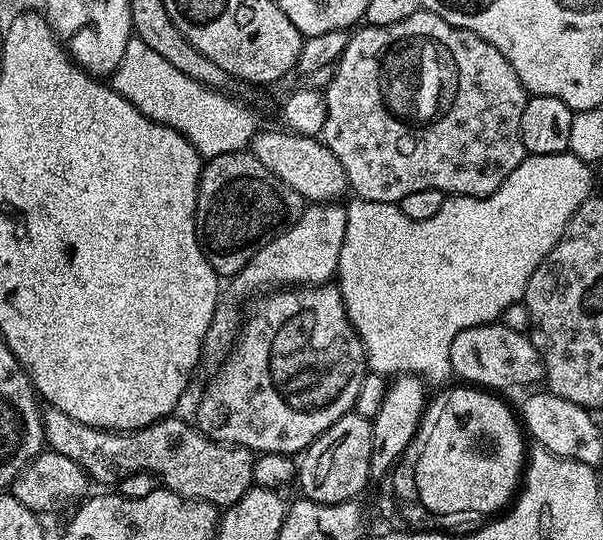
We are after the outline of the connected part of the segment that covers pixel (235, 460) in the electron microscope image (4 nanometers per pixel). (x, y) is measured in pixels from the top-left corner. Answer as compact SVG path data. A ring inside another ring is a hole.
M50 406L42 409L43 439L46 447L57 454L65 454L72 462L77 462L81 470L87 473L92 481L103 484L107 476L112 476L116 481L129 474L138 472L152 472L161 481L162 487L184 496L190 500L204 500L210 504L226 510L236 504L242 496L254 485L253 466L256 453L250 448L243 448L239 444L221 444L218 440L209 440L198 428L176 418L164 418L155 424L144 428L136 428L134 432L113 432L106 428L85 426L85 422L77 422L77 418L69 418L61 410Z

